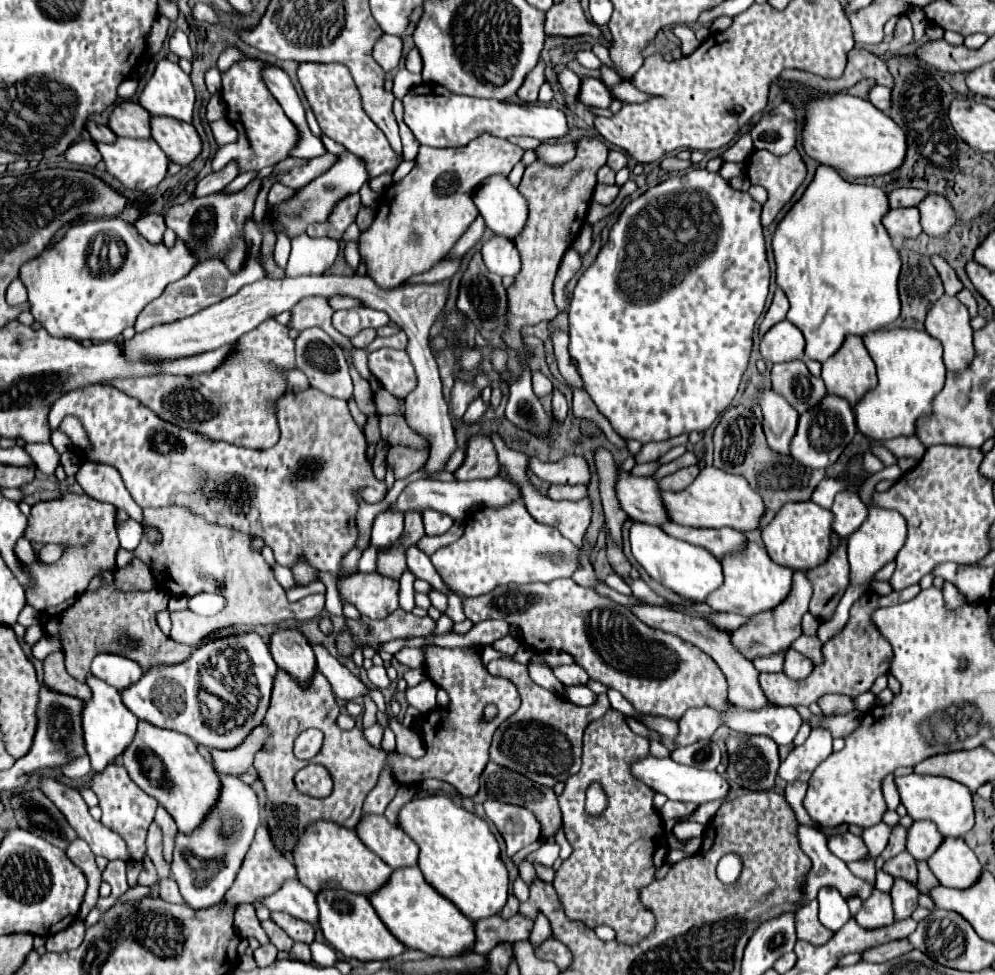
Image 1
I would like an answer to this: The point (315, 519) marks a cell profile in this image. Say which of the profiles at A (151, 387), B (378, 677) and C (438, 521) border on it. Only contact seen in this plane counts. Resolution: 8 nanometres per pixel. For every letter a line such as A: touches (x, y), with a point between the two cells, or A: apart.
A: touches (203, 433)
B: apart
C: apart

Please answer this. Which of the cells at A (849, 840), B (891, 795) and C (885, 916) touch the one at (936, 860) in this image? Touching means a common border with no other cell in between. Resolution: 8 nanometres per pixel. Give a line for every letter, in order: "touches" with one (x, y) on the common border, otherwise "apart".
A: apart
B: apart
C: apart

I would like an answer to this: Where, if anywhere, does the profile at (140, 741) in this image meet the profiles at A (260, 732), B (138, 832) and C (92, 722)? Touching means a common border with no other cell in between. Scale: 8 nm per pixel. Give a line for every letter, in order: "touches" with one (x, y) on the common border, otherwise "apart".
A: touches (213, 769)
B: touches (138, 786)
C: touches (130, 740)

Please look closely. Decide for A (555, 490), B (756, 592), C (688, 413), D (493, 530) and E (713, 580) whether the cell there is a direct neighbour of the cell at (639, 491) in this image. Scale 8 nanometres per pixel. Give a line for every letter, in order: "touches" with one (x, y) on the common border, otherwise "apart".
A: apart
B: apart
C: apart
D: apart
E: touches (647, 522)

